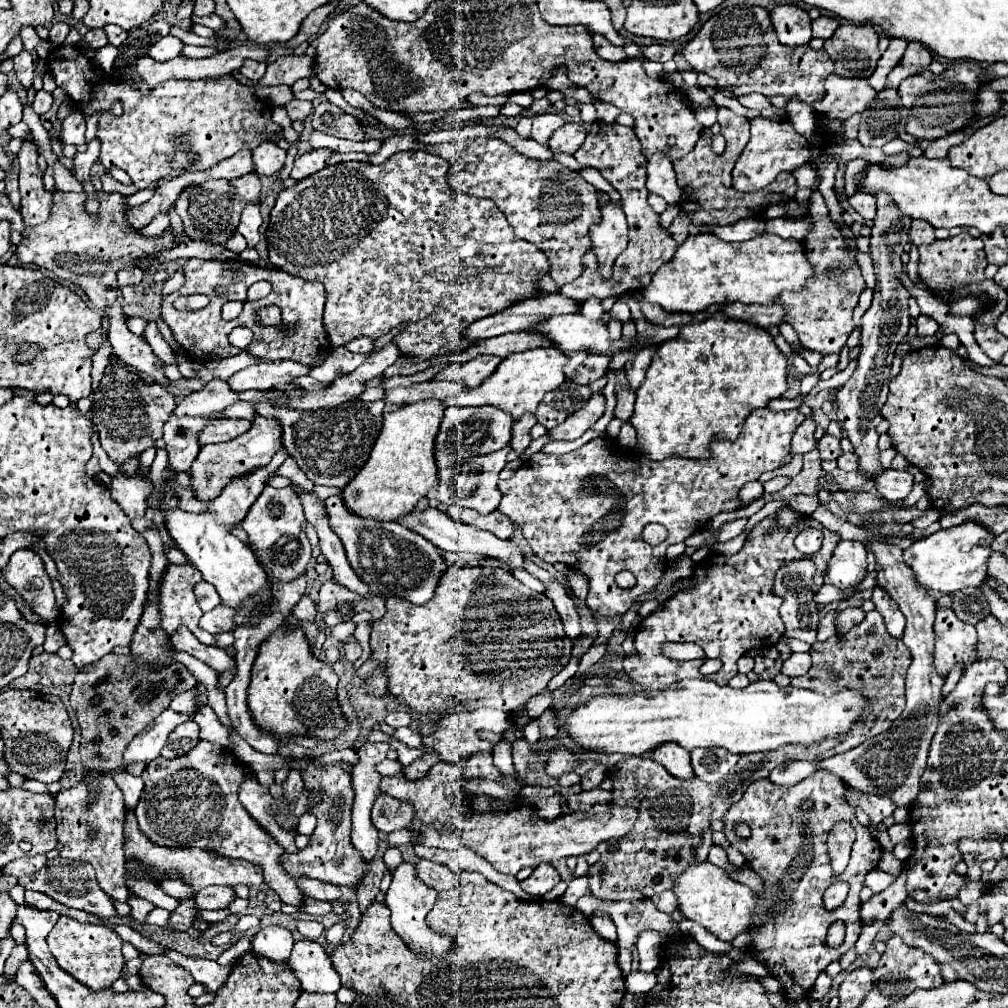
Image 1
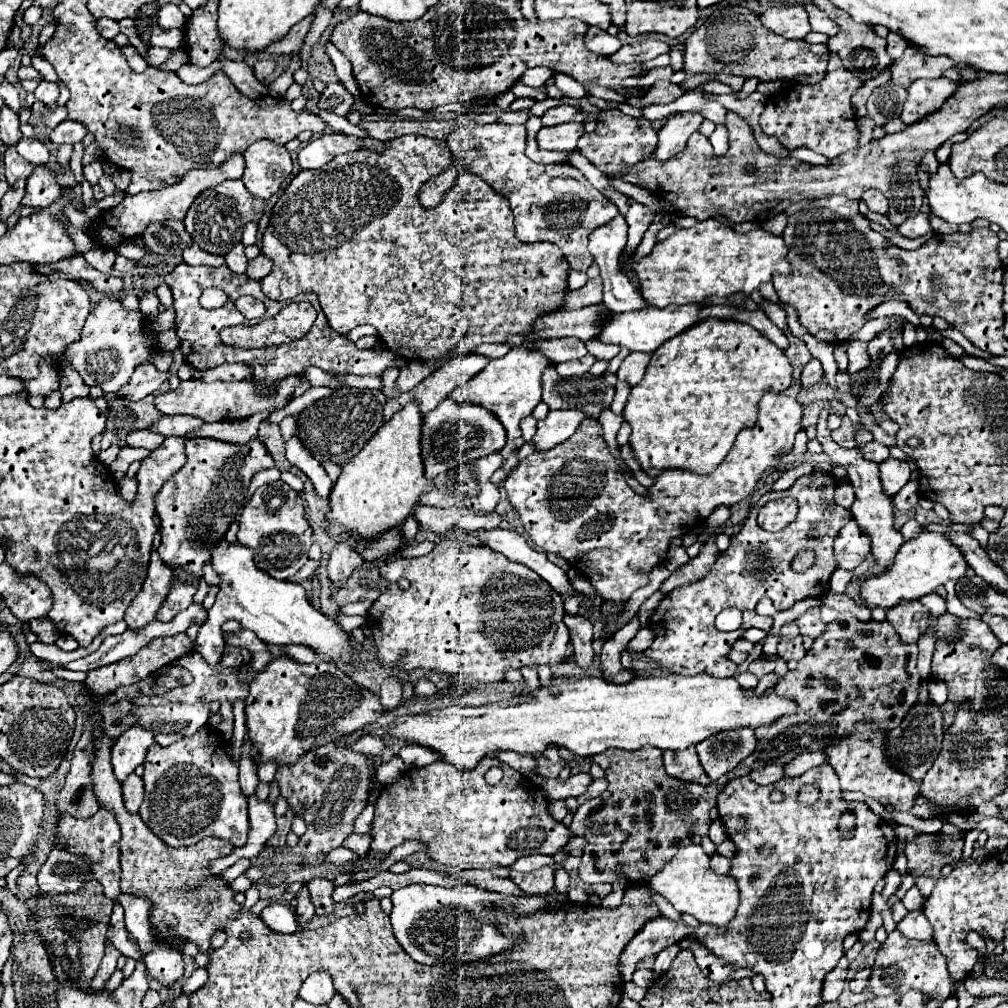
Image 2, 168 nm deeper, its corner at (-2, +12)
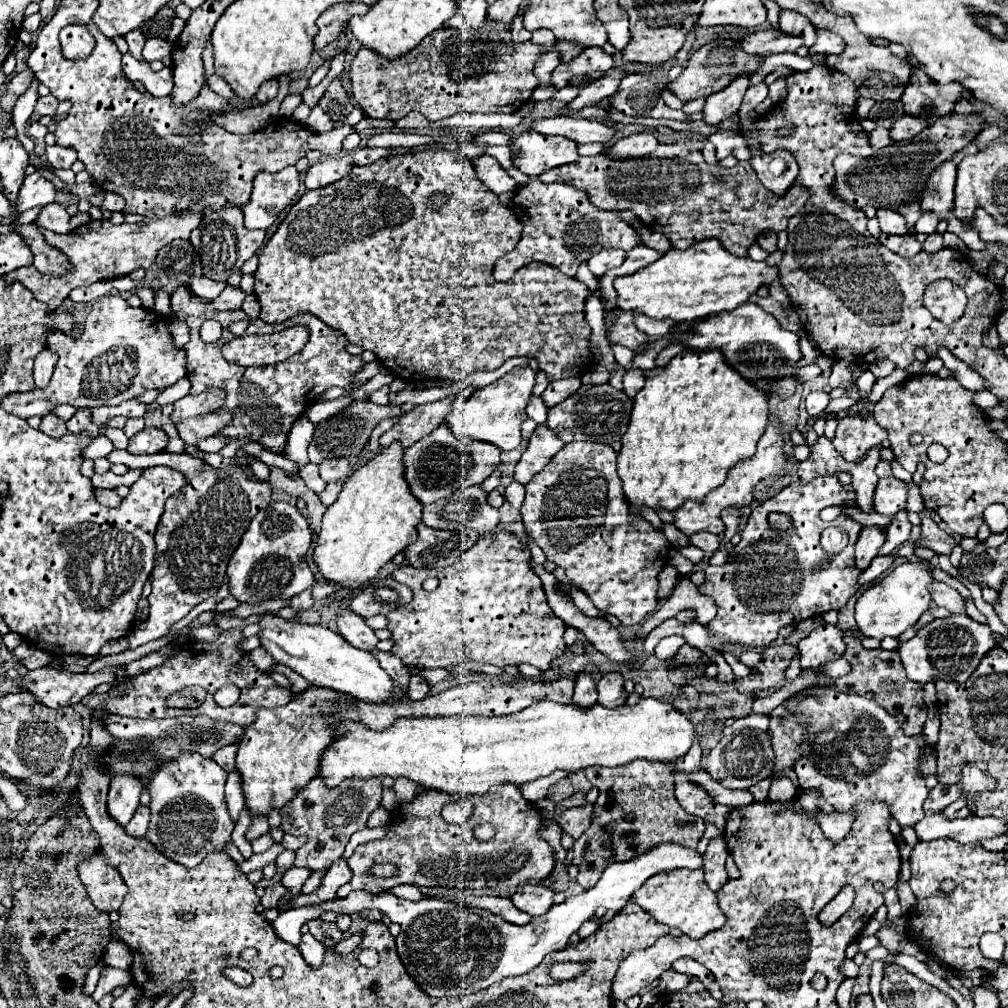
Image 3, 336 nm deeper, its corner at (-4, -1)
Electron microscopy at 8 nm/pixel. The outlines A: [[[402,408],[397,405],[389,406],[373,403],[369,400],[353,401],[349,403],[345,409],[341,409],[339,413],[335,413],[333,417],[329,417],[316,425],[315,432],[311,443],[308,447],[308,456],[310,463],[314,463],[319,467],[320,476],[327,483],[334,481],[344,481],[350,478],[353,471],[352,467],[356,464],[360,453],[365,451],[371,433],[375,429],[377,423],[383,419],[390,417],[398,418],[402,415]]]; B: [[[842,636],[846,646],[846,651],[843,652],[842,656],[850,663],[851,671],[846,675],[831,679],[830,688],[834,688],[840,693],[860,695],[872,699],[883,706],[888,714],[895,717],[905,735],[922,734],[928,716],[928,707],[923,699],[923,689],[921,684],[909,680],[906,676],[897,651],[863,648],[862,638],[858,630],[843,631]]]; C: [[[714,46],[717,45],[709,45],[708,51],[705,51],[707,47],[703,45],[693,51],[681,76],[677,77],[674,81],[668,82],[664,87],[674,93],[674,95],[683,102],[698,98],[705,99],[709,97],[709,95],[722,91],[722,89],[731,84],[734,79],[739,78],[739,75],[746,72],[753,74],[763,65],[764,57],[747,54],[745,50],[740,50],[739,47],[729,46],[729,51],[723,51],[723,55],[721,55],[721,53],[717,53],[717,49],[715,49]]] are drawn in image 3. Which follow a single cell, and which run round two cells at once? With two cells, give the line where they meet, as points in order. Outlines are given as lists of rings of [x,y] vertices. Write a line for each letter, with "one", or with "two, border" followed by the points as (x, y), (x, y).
A: two, border (358, 457), (327, 458), (318, 465)
B: one
C: one

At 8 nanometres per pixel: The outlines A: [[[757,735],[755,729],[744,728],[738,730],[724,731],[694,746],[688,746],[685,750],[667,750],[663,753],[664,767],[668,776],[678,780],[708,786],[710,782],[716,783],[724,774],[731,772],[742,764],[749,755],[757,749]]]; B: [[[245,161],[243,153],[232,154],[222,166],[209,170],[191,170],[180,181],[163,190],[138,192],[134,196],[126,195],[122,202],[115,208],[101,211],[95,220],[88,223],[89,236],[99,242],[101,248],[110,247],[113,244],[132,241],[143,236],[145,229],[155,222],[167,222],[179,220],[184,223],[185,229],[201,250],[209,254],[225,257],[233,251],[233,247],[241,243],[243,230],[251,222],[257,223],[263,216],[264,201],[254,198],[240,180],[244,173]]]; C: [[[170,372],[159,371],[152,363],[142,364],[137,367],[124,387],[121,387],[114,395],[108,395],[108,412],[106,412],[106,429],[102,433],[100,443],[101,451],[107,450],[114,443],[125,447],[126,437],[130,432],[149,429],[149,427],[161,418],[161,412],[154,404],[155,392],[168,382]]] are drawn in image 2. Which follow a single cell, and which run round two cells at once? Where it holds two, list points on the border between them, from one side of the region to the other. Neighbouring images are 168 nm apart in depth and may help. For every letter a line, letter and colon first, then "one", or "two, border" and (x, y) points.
A: two, border (696, 745), (695, 750), (702, 768), (712, 780)
B: two, border (239, 179), (224, 179), (216, 186), (203, 191), (188, 207), (184, 218), (181, 220)
C: two, border (115, 395), (130, 400), (141, 399), (149, 394), (153, 395)

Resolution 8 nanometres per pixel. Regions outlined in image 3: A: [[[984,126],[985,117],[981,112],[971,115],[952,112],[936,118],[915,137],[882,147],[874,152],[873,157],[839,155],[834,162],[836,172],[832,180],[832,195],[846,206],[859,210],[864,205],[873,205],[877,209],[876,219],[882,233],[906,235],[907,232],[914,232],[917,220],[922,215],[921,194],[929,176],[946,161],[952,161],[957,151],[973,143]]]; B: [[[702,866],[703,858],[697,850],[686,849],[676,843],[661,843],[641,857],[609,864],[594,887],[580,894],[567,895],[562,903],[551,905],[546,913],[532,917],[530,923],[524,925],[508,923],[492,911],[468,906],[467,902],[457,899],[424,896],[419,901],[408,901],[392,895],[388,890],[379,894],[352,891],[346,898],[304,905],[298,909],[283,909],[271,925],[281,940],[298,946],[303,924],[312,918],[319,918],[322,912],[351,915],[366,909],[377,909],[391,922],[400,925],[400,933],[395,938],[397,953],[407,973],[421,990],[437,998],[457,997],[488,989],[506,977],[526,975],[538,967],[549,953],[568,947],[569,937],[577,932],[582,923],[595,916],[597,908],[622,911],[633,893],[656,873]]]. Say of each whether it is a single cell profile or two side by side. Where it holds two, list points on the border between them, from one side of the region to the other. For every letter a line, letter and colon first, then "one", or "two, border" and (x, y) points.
A: two, border (877, 209), (884, 207), (897, 211), (903, 217), (908, 231)
B: one

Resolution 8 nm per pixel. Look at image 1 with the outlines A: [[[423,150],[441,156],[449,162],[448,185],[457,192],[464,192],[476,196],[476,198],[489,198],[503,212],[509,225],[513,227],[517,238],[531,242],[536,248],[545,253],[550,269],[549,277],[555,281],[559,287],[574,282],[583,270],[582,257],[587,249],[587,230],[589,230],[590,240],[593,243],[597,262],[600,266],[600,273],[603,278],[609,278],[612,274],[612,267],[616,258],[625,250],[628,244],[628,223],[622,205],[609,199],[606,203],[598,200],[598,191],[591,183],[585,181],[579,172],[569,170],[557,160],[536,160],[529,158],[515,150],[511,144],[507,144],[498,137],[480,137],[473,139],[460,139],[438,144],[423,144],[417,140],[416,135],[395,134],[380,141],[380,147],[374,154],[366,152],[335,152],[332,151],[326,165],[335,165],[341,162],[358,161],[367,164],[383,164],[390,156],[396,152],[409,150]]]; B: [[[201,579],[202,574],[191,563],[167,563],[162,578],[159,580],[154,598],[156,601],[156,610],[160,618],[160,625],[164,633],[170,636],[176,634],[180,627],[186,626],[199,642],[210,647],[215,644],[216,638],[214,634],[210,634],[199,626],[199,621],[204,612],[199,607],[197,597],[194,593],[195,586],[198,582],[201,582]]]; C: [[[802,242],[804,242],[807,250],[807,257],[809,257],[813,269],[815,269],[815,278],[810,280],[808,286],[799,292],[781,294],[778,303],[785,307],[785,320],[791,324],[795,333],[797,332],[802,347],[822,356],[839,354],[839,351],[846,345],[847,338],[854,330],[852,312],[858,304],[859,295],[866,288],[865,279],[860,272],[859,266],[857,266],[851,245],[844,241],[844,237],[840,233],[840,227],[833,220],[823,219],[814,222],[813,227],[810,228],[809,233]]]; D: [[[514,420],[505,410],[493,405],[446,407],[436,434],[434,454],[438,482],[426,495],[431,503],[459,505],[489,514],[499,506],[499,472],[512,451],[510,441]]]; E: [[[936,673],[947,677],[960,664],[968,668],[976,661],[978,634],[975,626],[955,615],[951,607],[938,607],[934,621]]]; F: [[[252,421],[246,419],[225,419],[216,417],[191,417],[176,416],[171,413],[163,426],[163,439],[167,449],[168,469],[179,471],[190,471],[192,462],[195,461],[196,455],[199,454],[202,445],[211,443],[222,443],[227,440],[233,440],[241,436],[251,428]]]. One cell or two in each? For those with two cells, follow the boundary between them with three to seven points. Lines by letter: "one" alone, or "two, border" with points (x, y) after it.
A: two, border (601, 203), (599, 205), (600, 220), (589, 229)
B: one
C: one
D: two, border (509, 444), (506, 443), (495, 451), (473, 455), (462, 462), (438, 469)
E: one
F: two, border (216, 418), (199, 432), (198, 441), (201, 445)

